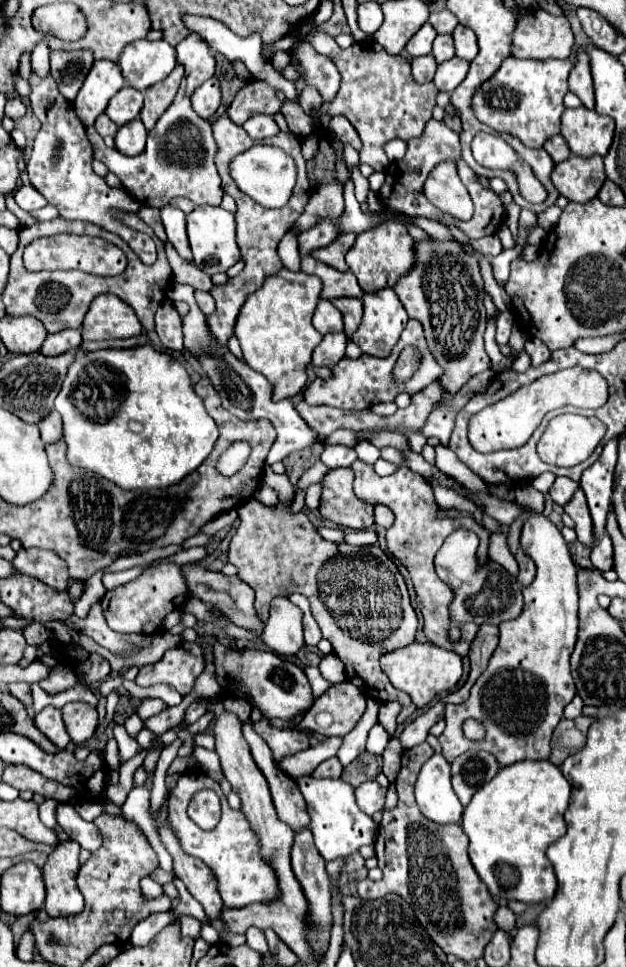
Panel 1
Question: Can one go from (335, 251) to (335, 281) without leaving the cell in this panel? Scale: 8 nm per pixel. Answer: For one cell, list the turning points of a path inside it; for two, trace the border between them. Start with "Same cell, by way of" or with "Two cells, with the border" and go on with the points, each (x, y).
Two cells, with the border (316, 258), (317, 260), (323, 262), (323, 264), (327, 264), (327, 266), (331, 266), (331, 268), (339, 270), (339, 272), (349, 271)

